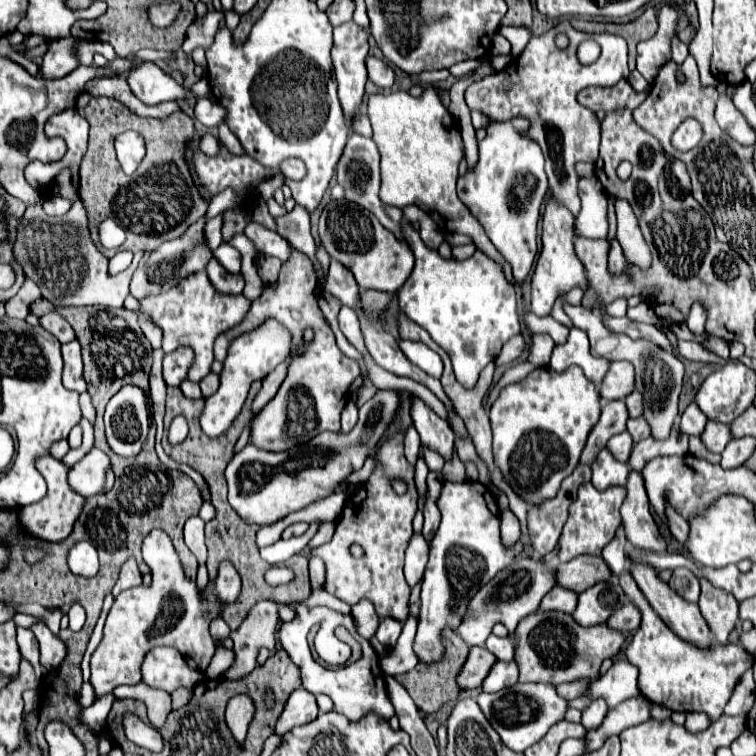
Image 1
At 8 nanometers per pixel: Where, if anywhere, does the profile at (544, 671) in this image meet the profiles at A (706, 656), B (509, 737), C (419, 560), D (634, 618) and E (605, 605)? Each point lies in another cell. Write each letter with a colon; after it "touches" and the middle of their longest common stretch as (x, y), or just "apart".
A: touches (625, 645)
B: touches (536, 682)
C: apart
D: touches (618, 629)
E: touches (587, 626)

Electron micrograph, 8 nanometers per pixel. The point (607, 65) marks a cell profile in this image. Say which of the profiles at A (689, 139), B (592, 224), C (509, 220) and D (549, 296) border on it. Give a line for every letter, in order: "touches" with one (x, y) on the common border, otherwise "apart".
A: apart
B: touches (578, 197)
C: touches (536, 142)
D: touches (563, 204)

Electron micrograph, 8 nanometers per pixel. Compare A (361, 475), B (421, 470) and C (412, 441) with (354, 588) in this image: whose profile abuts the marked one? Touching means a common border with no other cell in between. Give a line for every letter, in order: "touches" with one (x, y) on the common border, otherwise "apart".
A: touches (373, 470)
B: touches (414, 482)
C: touches (404, 454)

